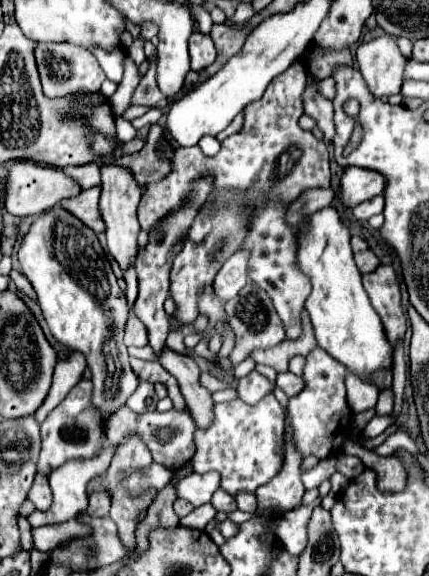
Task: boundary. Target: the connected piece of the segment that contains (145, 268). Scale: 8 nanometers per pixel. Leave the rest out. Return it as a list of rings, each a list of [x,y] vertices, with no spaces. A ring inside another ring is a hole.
[[[195,206],[183,208],[179,216],[171,216],[171,220],[163,220],[155,232],[149,232],[149,244],[147,248],[139,250],[135,270],[139,278],[139,296],[135,300],[135,316],[145,324],[147,328],[147,340],[149,346],[153,348],[155,354],[161,354],[165,348],[165,338],[169,334],[169,316],[163,310],[163,302],[169,296],[169,270],[171,270],[171,260],[175,258],[175,252],[179,252],[179,232],[191,224],[191,216],[195,216]]]

